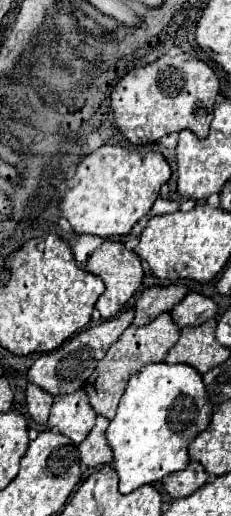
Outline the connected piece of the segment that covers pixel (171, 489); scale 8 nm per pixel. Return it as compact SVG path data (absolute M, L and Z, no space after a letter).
M190 461L184 471L178 471L178 473L164 477L162 485L164 485L164 491L172 499L182 499L186 495L192 495L202 485L206 485L206 481L208 481L208 475L202 469L202 465L198 461Z

